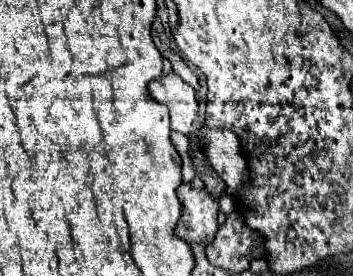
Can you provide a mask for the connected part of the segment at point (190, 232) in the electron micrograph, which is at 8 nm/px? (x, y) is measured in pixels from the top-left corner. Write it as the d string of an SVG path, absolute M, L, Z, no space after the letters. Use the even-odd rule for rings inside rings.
M190 183L178 187L178 197L184 209L174 233L186 243L208 245L214 241L218 229L218 201L206 189L196 189Z

